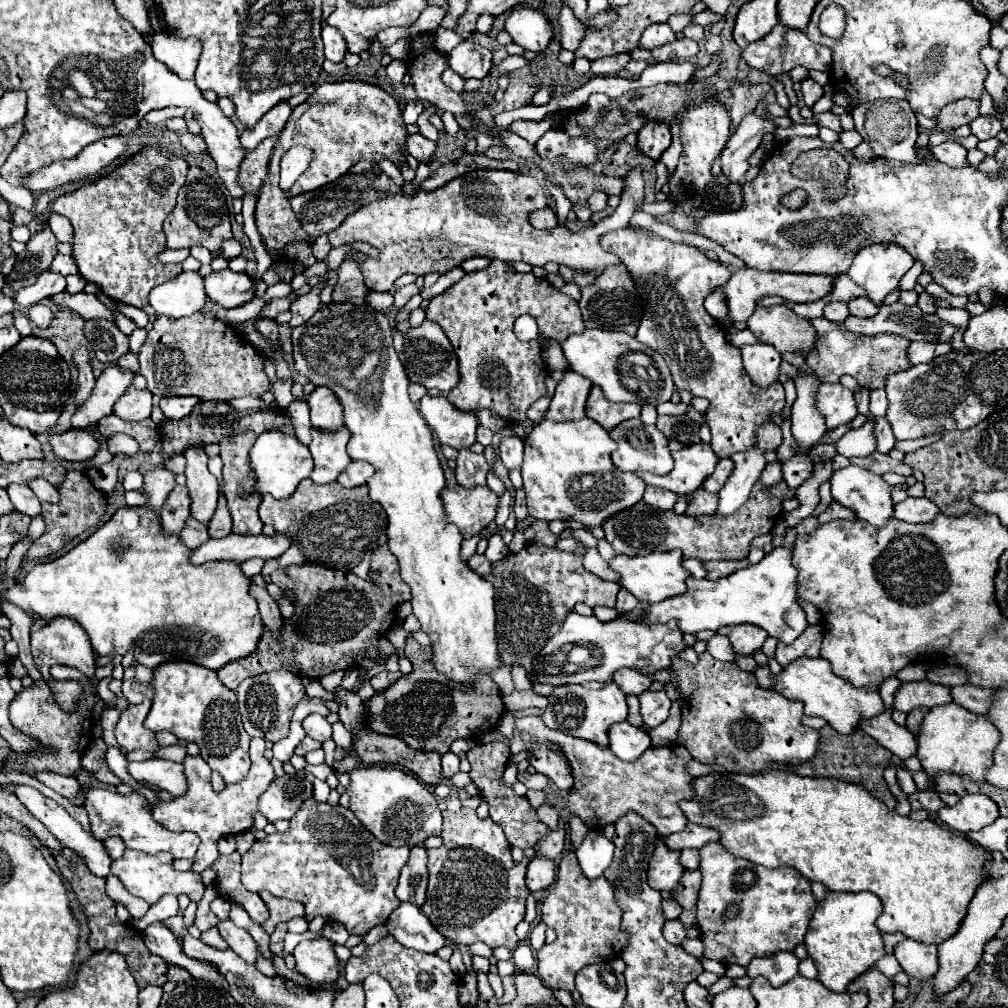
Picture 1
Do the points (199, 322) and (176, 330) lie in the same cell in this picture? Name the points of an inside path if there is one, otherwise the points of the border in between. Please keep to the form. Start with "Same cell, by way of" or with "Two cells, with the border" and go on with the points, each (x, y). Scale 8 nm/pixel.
Same cell, by way of (187, 324)

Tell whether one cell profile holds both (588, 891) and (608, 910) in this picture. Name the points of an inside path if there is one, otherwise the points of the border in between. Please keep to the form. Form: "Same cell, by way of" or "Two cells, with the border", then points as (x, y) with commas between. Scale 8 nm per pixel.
Same cell, by way of (595, 904)

